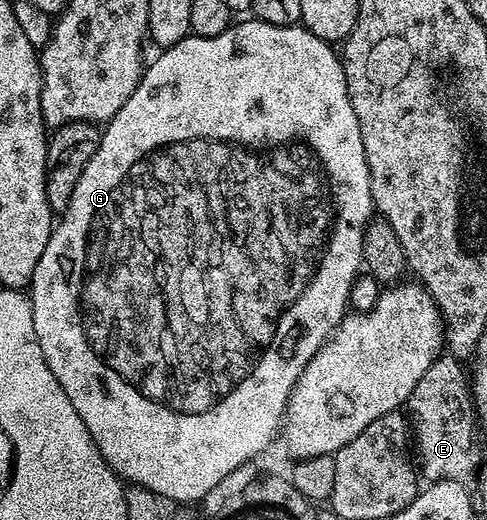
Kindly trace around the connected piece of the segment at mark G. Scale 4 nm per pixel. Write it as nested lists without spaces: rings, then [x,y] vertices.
[[[250,20],[236,21],[225,32],[217,36],[197,36],[191,34],[182,38],[177,44],[166,47],[163,54],[155,63],[144,69],[137,88],[121,104],[121,108],[111,118],[111,121],[102,127],[99,135],[99,150],[93,152],[89,164],[85,164],[85,172],[81,172],[81,180],[77,180],[77,188],[73,188],[73,196],[69,200],[67,209],[62,211],[63,218],[54,223],[49,244],[45,244],[45,252],[41,252],[41,260],[37,260],[37,268],[31,277],[29,297],[33,308],[33,329],[37,332],[37,344],[41,344],[41,352],[45,356],[45,364],[49,364],[49,372],[57,376],[57,384],[69,396],[69,404],[77,408],[77,416],[85,420],[85,428],[89,428],[89,436],[97,444],[103,459],[109,464],[114,474],[118,474],[124,483],[135,483],[155,494],[165,497],[174,504],[193,502],[199,504],[207,492],[214,487],[233,469],[241,464],[258,459],[258,454],[276,440],[280,433],[287,401],[293,388],[298,384],[298,377],[302,370],[313,360],[313,356],[323,346],[323,343],[332,334],[344,315],[348,313],[351,300],[351,289],[363,266],[363,237],[367,231],[367,223],[372,221],[375,201],[371,195],[371,177],[369,164],[365,160],[365,144],[361,144],[361,124],[357,124],[357,112],[353,112],[353,104],[349,100],[349,88],[345,80],[343,63],[340,55],[333,51],[332,43],[313,36],[304,26],[278,26],[268,22]]]

